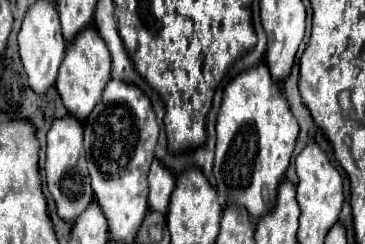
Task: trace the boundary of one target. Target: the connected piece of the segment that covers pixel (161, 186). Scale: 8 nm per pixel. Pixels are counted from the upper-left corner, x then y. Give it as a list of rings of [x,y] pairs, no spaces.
[[[155,158],[149,170],[149,208],[165,214],[175,190],[175,176]]]

